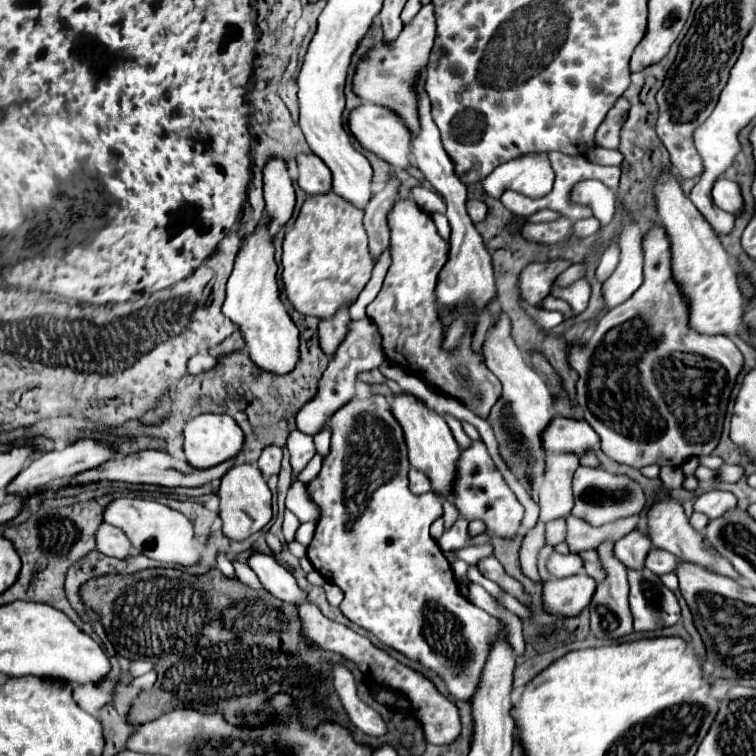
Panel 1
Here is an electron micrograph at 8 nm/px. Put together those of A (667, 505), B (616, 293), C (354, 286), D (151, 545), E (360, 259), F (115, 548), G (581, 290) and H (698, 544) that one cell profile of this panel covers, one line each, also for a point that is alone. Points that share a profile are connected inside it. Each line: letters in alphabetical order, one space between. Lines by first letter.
A H
B
C E
D
F
G

